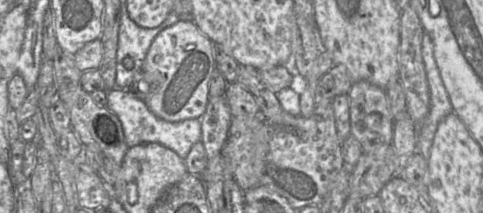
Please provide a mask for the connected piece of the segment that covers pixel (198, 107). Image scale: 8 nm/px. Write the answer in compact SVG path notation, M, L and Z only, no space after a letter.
M180 20L162 30L148 50L142 71L145 72L145 79L152 87L152 95L147 96L143 101L156 116L166 121L179 122L186 119L200 119L208 104L209 83L214 69L213 42L200 31L194 22Z

